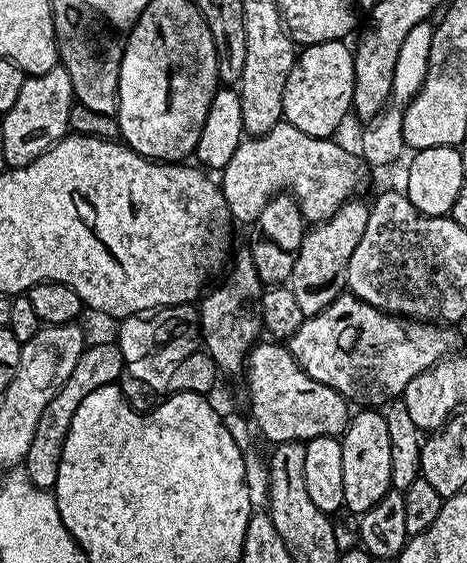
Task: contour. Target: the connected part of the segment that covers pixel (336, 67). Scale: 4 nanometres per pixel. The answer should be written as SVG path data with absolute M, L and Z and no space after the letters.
M346 41L322 42L312 46L302 47L298 51L293 68L285 80L285 94L283 96L283 117L293 128L301 128L314 138L331 138L334 130L343 122L346 114L352 113L351 97L355 83L355 55Z

